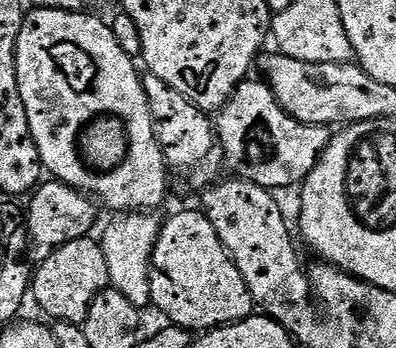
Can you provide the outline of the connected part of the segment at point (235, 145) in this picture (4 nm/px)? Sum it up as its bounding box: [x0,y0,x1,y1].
[214,78,332,190]

